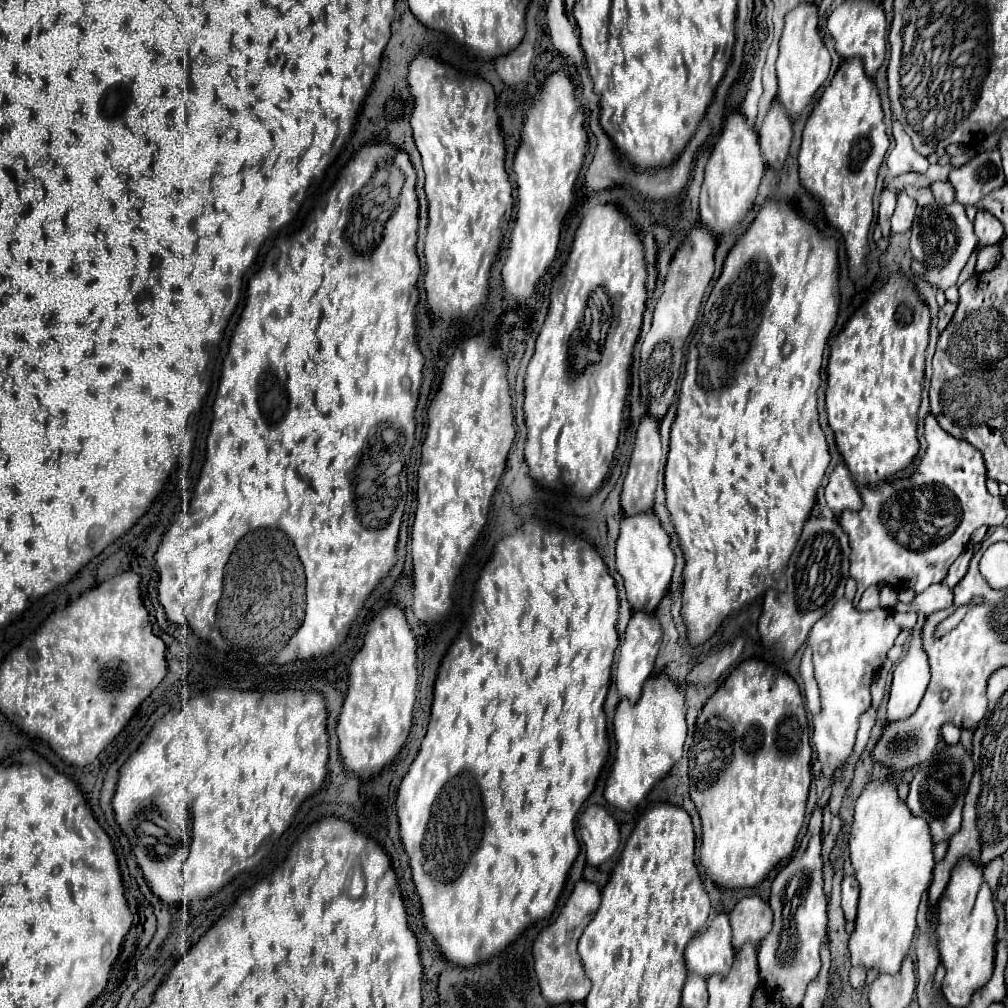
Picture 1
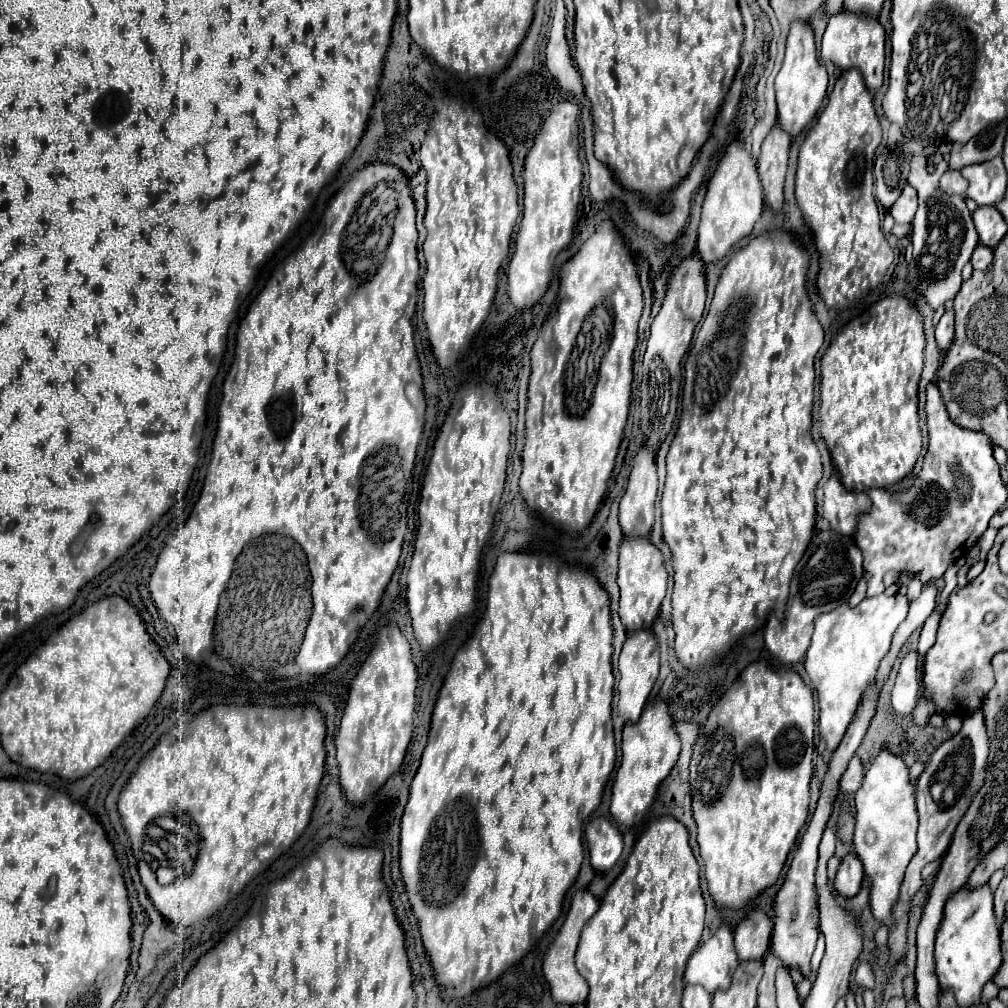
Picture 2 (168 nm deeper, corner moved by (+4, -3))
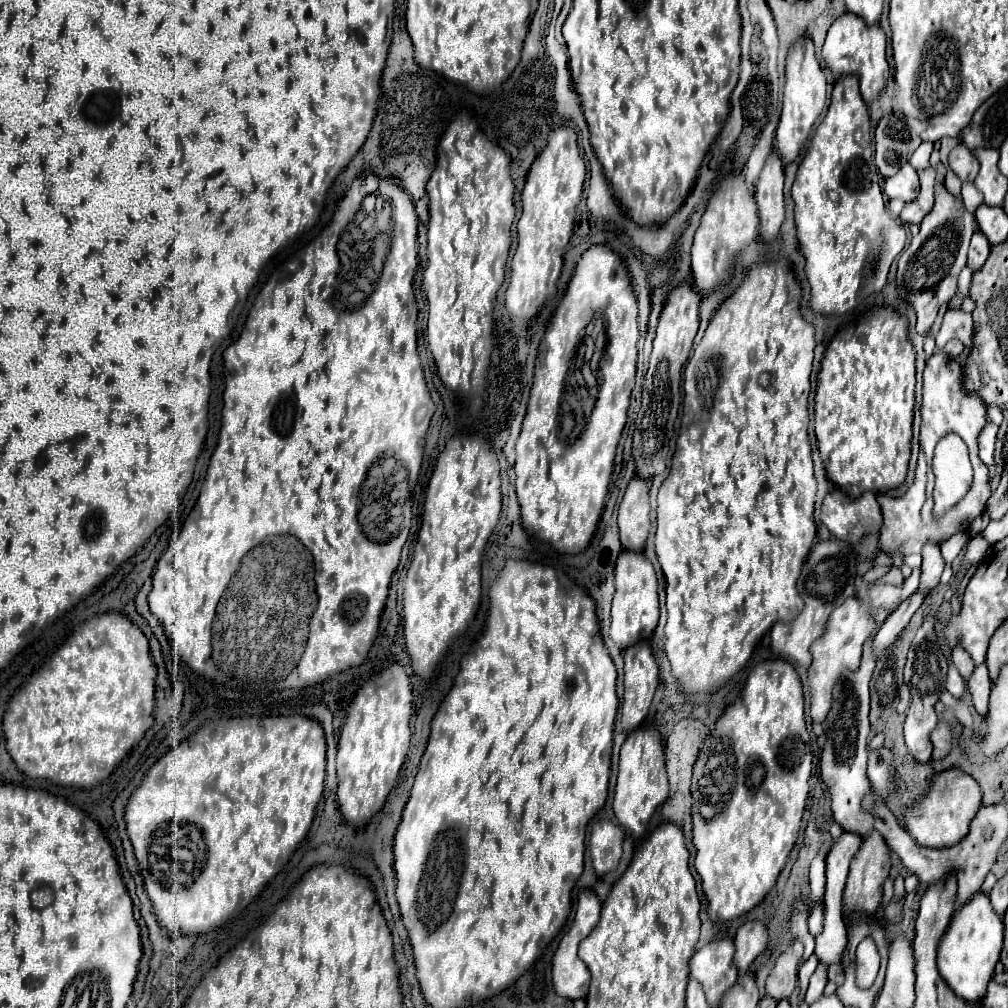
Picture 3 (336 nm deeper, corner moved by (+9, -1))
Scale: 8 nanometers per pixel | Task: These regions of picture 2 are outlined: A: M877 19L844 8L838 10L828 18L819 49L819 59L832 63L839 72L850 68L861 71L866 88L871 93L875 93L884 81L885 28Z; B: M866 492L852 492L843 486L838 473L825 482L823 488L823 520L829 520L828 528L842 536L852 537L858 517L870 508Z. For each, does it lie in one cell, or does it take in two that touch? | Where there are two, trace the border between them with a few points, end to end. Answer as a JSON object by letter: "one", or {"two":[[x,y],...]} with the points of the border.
{"A":"one","B":"one"}

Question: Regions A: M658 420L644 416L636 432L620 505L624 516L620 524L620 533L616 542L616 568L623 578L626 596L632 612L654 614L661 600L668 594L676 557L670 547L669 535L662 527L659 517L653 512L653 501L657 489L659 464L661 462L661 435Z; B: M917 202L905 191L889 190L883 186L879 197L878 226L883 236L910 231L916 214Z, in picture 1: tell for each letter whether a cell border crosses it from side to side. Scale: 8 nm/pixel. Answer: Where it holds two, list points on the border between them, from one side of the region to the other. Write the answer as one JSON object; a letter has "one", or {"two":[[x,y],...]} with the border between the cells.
{"A":{"two":[[652,510],[649,509],[642,513],[624,516]]},"B":{"two":[[898,192],[894,210],[889,220],[889,232],[891,234]]}}

